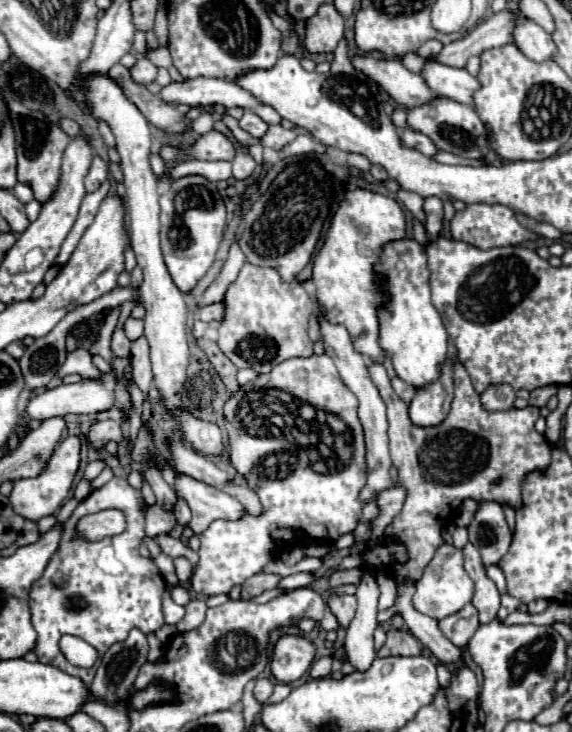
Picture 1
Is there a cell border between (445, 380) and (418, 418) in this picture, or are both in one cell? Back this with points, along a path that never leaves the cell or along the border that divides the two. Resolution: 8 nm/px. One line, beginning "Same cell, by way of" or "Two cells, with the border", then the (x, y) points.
Same cell, by way of (445, 395), (434, 406)

